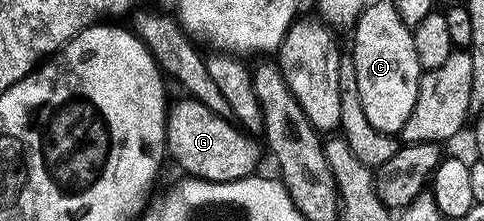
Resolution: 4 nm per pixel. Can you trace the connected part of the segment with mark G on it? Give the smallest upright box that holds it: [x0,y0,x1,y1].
[167,97,245,184]

